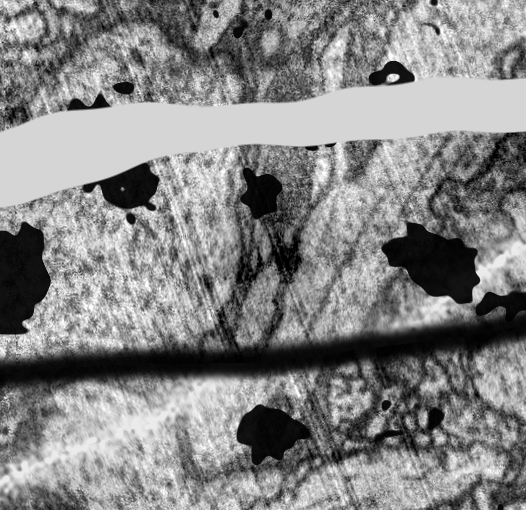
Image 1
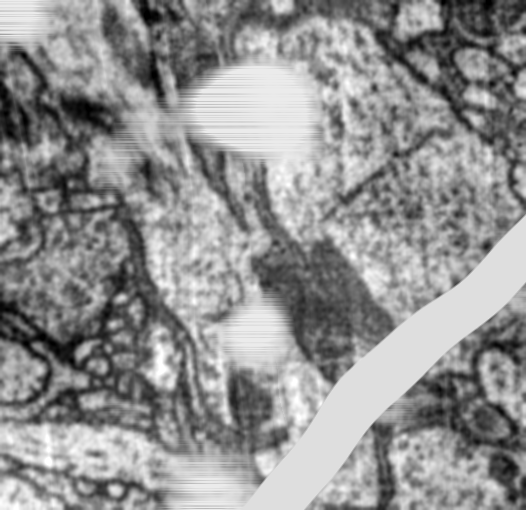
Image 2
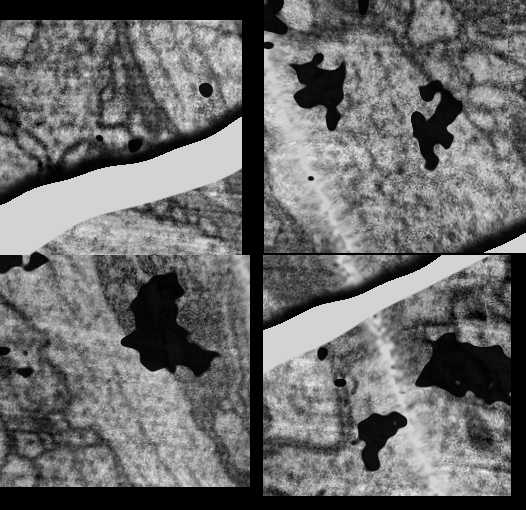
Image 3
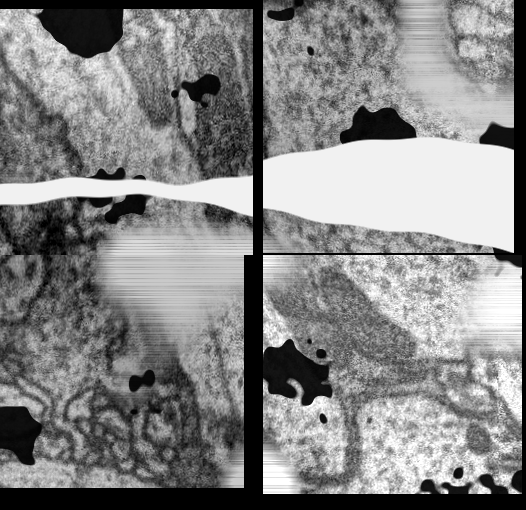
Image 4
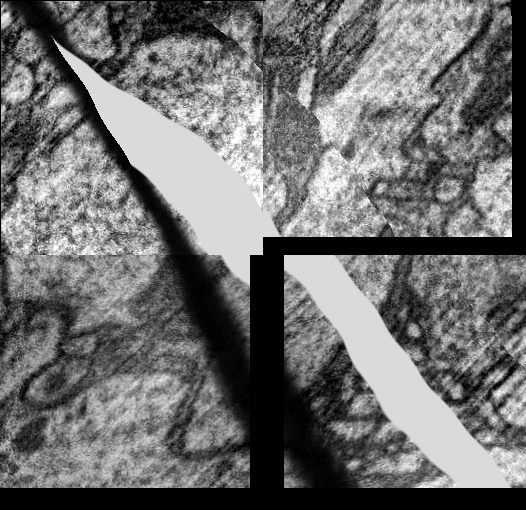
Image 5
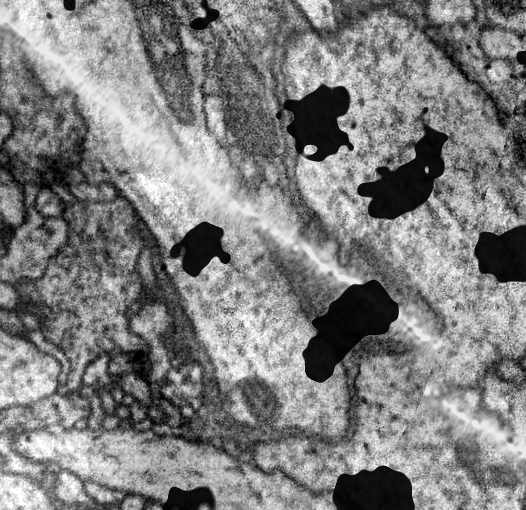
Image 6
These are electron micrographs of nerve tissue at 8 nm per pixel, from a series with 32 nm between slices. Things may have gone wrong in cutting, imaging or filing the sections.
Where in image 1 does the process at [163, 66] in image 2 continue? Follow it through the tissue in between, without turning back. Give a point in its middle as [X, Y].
[321, 176]

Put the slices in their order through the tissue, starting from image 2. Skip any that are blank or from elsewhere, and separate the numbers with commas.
2, 5, 3, 4, 6, 1

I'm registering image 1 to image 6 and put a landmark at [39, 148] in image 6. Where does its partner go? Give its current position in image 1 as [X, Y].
[476, 227]

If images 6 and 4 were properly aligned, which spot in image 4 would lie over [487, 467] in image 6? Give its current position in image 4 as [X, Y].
[499, 454]

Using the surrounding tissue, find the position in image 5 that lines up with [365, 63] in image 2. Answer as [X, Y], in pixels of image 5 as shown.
[150, 75]

